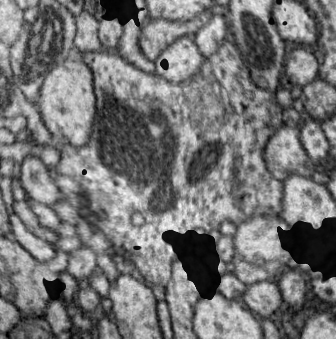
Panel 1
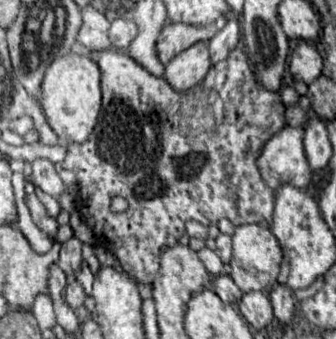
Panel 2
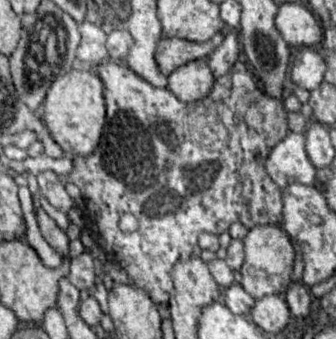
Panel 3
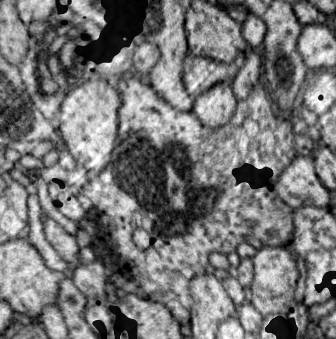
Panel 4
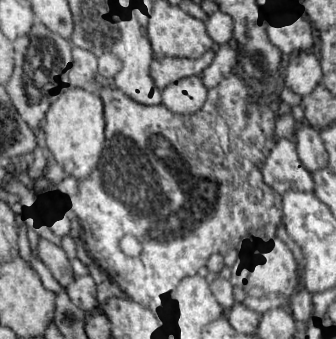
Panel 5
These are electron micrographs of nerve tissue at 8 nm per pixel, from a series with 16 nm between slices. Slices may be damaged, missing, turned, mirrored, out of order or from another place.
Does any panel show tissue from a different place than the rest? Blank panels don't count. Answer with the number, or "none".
none

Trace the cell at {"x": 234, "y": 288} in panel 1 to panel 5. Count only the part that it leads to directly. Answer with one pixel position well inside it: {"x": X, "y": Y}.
{"x": 245, "y": 321}

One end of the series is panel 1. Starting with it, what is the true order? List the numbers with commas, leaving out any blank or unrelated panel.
1, 2, 3, 4, 5

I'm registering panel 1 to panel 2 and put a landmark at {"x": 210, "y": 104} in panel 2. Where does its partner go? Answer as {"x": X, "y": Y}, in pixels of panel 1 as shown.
{"x": 216, "y": 92}

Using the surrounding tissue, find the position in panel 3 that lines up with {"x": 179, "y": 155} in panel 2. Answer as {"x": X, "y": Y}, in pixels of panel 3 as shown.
{"x": 193, "y": 165}

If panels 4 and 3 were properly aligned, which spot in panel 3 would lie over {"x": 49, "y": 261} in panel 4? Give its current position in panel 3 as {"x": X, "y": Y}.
{"x": 46, "y": 259}

